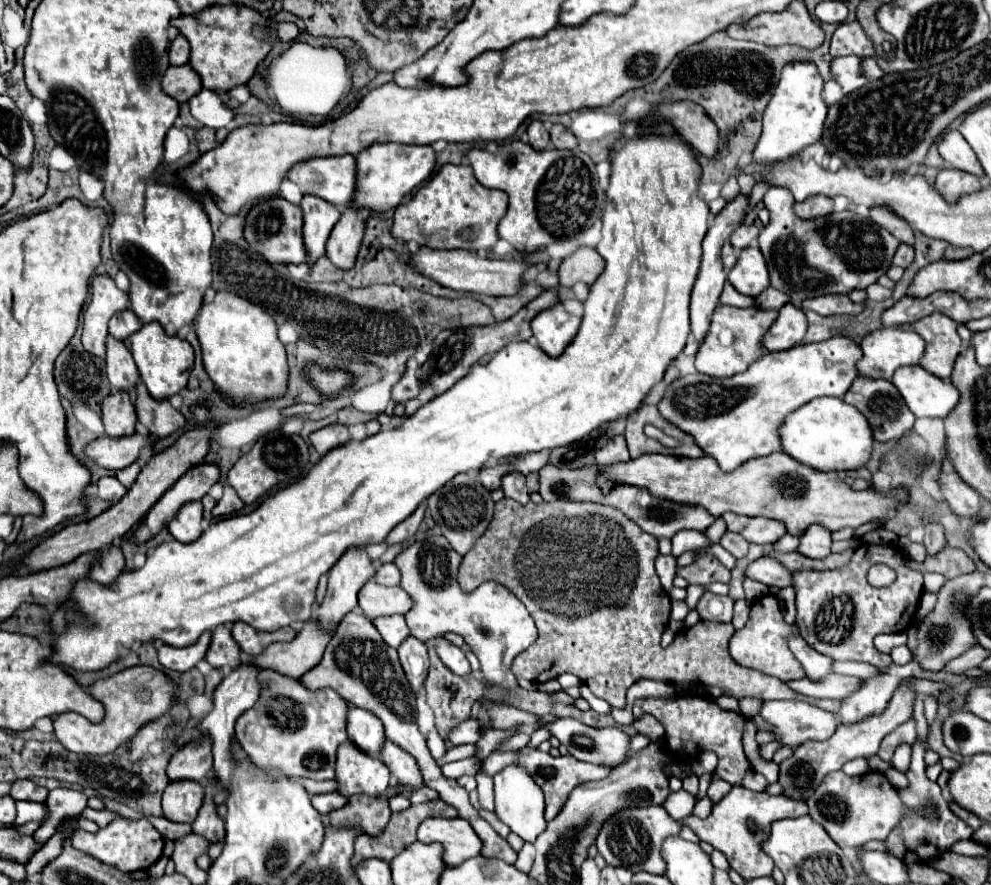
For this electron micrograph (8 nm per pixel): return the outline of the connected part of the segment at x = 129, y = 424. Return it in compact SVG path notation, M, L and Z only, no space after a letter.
M112 392L108 398L104 398L102 404L102 422L108 436L120 438L134 434L136 424L136 410L130 400L130 394L124 392Z

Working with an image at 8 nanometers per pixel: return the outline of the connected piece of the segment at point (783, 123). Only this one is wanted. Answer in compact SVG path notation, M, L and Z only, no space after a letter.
M792 62L784 66L776 92L764 112L764 130L752 154L754 162L776 162L780 158L788 158L822 138L822 128L828 112L820 98L822 86L822 76L812 62Z

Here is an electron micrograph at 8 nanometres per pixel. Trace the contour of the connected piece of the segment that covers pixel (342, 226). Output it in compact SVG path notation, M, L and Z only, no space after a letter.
M346 208L326 244L326 256L330 262L340 270L350 270L356 262L362 236L364 222L358 220L358 210Z

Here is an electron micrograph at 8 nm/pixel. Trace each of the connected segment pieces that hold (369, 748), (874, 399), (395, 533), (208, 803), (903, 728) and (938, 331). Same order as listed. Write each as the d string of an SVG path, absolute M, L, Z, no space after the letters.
M350 706L348 708L348 736L350 740L364 750L370 756L378 756L380 754L380 746L386 740L382 722L368 710L358 708L358 706Z
M858 376L850 390L844 394L844 402L852 404L866 416L866 420L872 426L872 436L876 442L898 440L914 426L914 414L908 410L908 406L904 406L904 398L900 398L900 392L896 392L896 386L892 386L892 382L888 380L870 380Z
M422 502L418 506L418 510L414 510L404 522L400 522L398 526L392 528L392 532L386 538L386 544L392 546L392 544L398 544L398 542L404 542L404 540L412 538L416 534L416 530L418 530L420 522L424 520L424 512L426 512L426 502Z
M210 780L206 786L206 800L198 812L198 818L192 824L192 832L206 838L210 844L224 840L224 820L216 814L216 806L212 802L214 788L216 788L216 780Z
M908 720L898 726L896 730L892 730L892 732L882 740L880 750L878 750L878 756L880 756L884 762L890 762L894 750L896 750L900 744L904 744L904 742L906 742L906 744L914 744L916 737L916 724L914 724L914 720Z
M930 314L914 324L904 324L900 328L912 330L924 338L926 350L920 358L920 366L938 378L948 380L956 356L962 350L962 340L956 332L956 326L958 324L944 314Z

